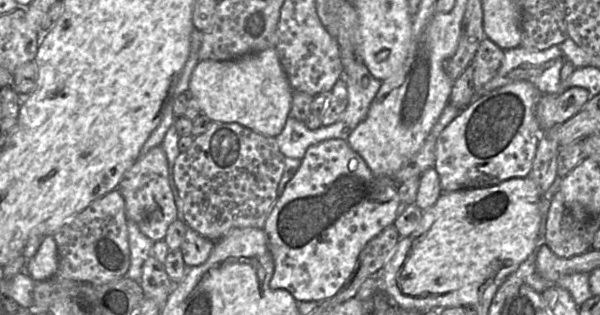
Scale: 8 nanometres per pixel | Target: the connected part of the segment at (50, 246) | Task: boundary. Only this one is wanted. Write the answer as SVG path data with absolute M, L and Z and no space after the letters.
M45 236L36 254L26 263L25 271L35 281L46 280L57 273L58 249L53 236Z

